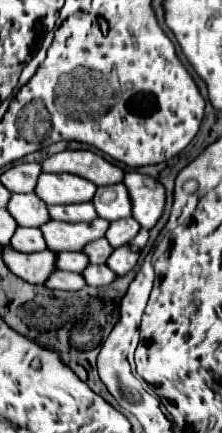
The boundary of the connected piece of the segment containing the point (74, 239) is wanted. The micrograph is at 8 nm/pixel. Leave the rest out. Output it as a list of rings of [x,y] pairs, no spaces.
[[[96,218],[90,224],[70,224],[70,222],[58,222],[58,220],[50,220],[46,222],[40,230],[44,234],[44,240],[48,244],[50,250],[54,252],[74,252],[74,250],[82,250],[88,242],[100,240],[106,234],[108,228],[108,220]]]

